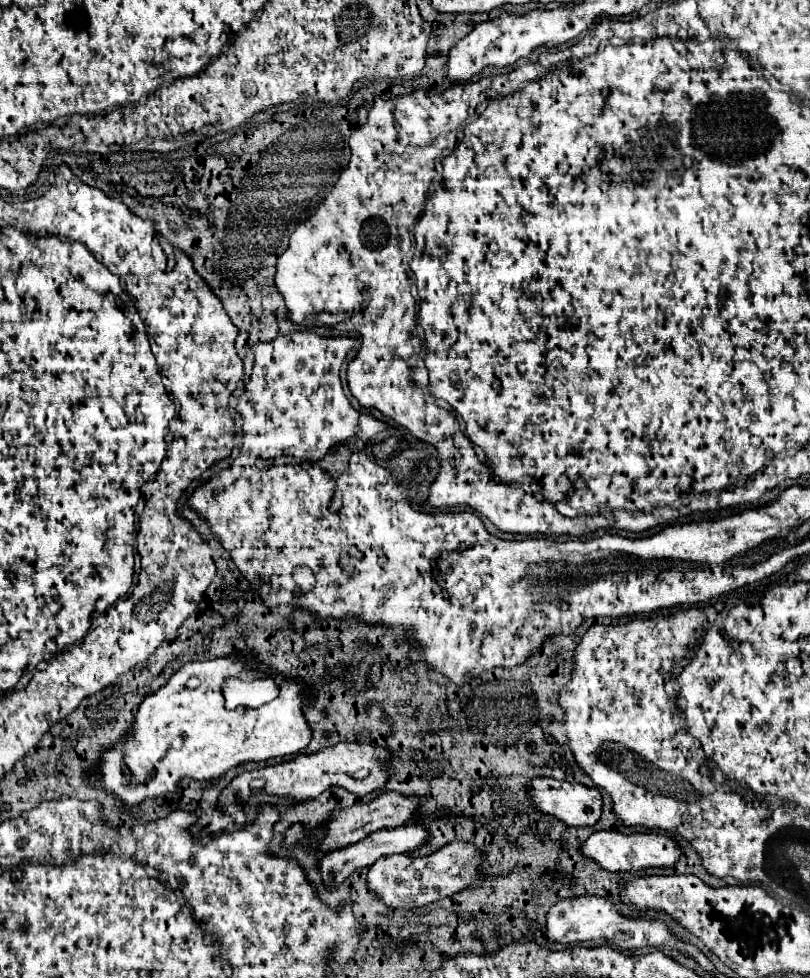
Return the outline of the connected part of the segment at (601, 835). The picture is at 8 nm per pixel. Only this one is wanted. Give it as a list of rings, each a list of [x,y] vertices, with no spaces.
[[[594,831],[582,845],[580,853],[584,857],[594,859],[602,869],[612,873],[626,873],[626,871],[638,871],[646,867],[668,867],[678,861],[680,849],[678,845],[668,839],[666,835],[650,835],[650,833],[632,833],[624,835],[618,831]]]

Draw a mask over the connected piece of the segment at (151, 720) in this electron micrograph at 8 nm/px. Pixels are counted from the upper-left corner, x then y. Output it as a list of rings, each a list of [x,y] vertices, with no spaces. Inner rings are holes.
[[[234,659],[186,663],[164,687],[160,687],[160,691],[146,695],[128,735],[124,735],[120,743],[104,749],[100,753],[100,763],[84,773],[88,785],[110,791],[122,807],[132,807],[146,799],[174,793],[186,777],[196,781],[218,779],[242,763],[292,755],[310,743],[312,731],[302,715],[300,683],[284,681],[280,695],[256,711],[246,707],[228,711],[224,699],[220,699],[220,679],[224,679],[228,671],[236,671]],[[122,755],[132,755],[132,781],[142,783],[148,769],[156,769],[158,777],[142,785],[132,785],[130,791],[124,789],[120,775]]]

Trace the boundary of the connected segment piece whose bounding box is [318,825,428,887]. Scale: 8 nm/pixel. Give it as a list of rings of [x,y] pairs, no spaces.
[[[404,825],[404,827],[396,827],[396,829],[374,831],[374,835],[368,835],[368,839],[362,839],[360,843],[354,843],[354,845],[348,845],[348,847],[342,847],[342,849],[334,849],[334,851],[326,853],[320,859],[320,863],[318,863],[318,871],[320,871],[320,877],[322,877],[322,881],[326,885],[338,887],[354,871],[370,867],[378,857],[392,855],[392,853],[410,853],[412,849],[420,847],[426,839],[428,839],[428,833],[426,833],[426,829],[422,825]]]

